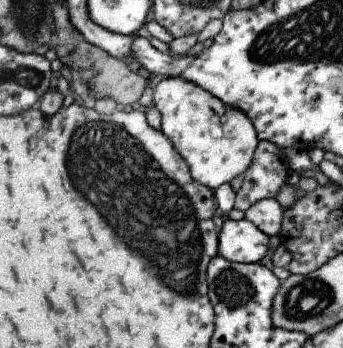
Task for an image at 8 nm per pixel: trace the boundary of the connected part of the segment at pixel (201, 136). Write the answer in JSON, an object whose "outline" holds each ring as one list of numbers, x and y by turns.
{"outline":[[180,76,162,79,154,90,153,102,161,113,160,130,172,140,179,155,188,164,191,176,198,183,216,190,222,183,232,181,249,168,259,139,254,124,245,113,226,105,220,98,214,97,214,94]]}

